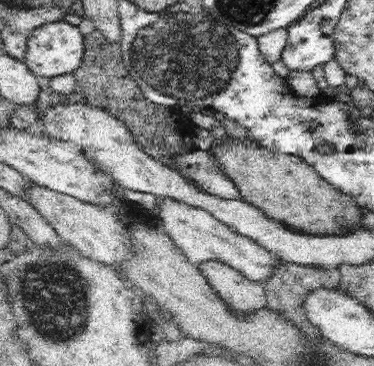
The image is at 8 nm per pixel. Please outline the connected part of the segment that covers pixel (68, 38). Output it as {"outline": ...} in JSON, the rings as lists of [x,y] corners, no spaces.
{"outline":[[[66,21],[46,22],[28,33],[24,62],[29,71],[37,77],[51,79],[56,75],[74,73],[81,65],[81,57],[84,51],[82,37],[78,26]]]}

